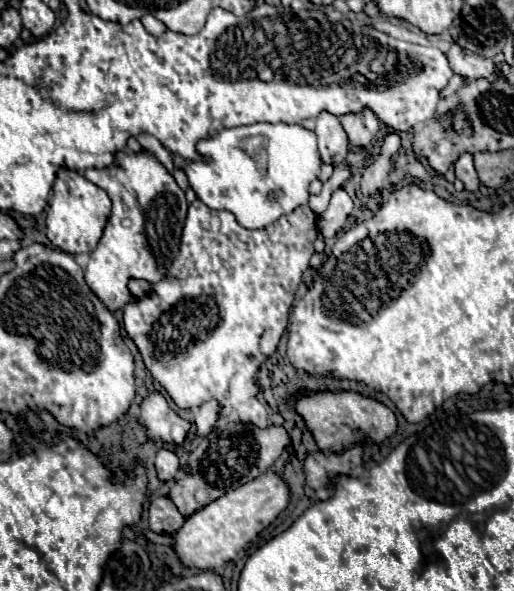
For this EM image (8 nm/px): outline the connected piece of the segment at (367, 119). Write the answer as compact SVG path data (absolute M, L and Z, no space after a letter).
M368 109L362 113L356 113L356 115L342 115L340 123L348 135L350 145L358 147L358 149L368 149L380 129L378 119Z

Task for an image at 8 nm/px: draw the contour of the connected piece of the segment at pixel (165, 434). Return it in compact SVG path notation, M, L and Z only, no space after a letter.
M158 393L146 395L142 403L142 423L148 429L150 439L162 439L166 445L182 445L190 423L180 419L166 399Z

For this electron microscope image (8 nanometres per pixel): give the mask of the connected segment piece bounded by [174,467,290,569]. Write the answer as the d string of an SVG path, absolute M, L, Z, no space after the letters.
M270 467L266 473L256 477L254 481L240 485L238 489L226 493L224 497L212 501L200 513L194 513L186 519L176 537L176 553L182 563L198 569L218 569L232 561L244 547L250 543L262 529L276 521L276 517L290 503L290 487L288 483Z

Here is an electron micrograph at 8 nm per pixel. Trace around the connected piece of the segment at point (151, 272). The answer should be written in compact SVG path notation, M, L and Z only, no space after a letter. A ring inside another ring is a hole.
M122 151L116 155L116 165L108 171L84 171L84 177L102 187L110 195L114 205L104 235L98 247L90 253L90 263L84 269L84 277L88 287L104 303L104 307L116 313L136 299L128 291L130 279L144 279L156 285L166 277L174 257L180 253L180 239L188 203L174 177L156 161L150 151L144 151L140 155ZM108 171L112 171L122 183L116 181Z

